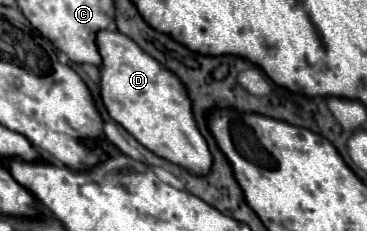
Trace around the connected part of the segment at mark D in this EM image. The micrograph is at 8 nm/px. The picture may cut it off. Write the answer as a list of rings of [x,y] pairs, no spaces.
[[[118,30],[96,32],[96,46],[102,56],[102,102],[110,118],[122,124],[142,146],[146,146],[156,156],[184,166],[192,174],[206,174],[210,170],[212,156],[194,122],[190,100],[182,82]]]

